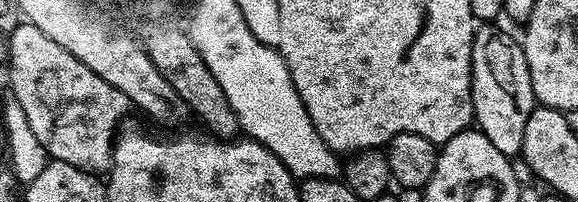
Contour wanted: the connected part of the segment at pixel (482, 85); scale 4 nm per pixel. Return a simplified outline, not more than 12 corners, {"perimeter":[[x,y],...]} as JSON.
{"perimeter":[[472,35],[472,117],[515,159],[538,103],[523,45]]}

